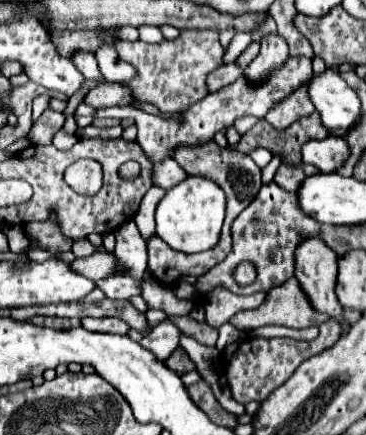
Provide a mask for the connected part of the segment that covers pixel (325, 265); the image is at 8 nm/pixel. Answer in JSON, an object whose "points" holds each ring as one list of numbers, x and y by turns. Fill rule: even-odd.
{"points":[[309,237,309,239,303,239,297,249,295,249,295,277,299,279,303,291,307,293,311,305,317,309,317,311,323,311,327,315,331,315,333,319,337,319,345,329,349,327,345,321,343,321,343,307,339,305,339,299,335,295,335,285,337,285,337,253,327,247,323,243,321,237]]}

